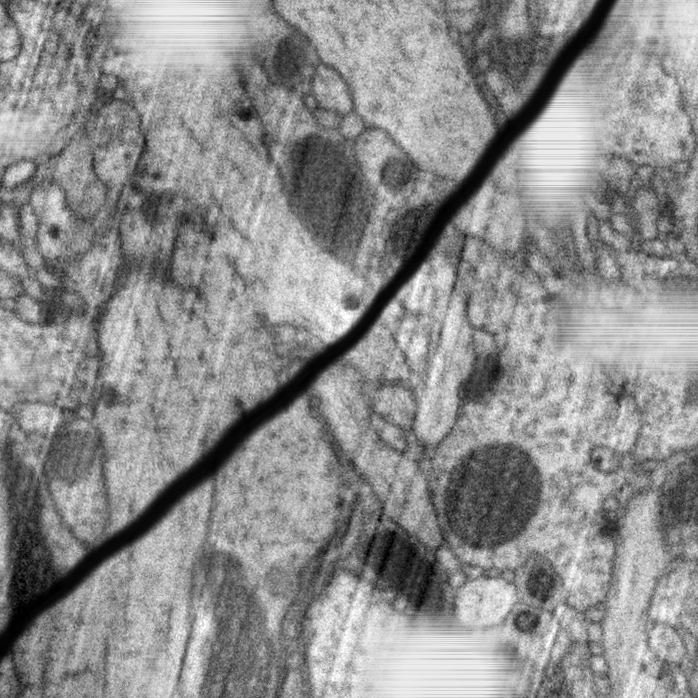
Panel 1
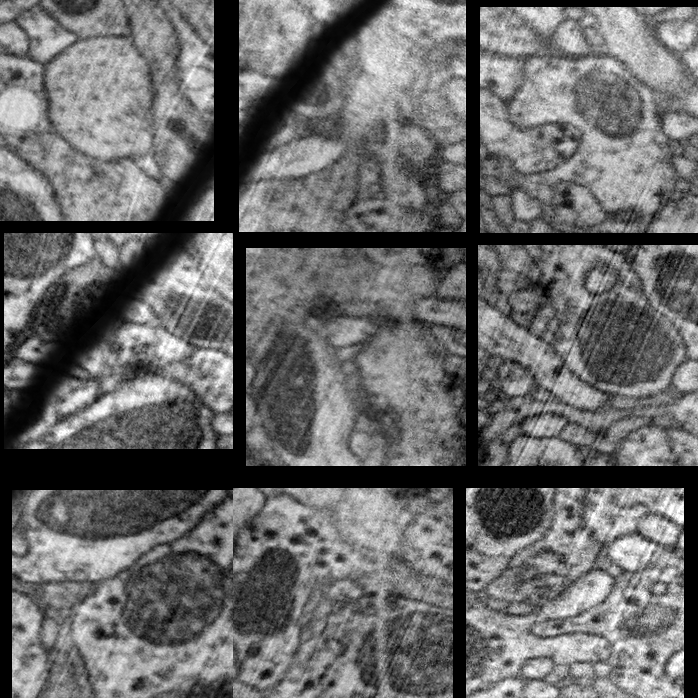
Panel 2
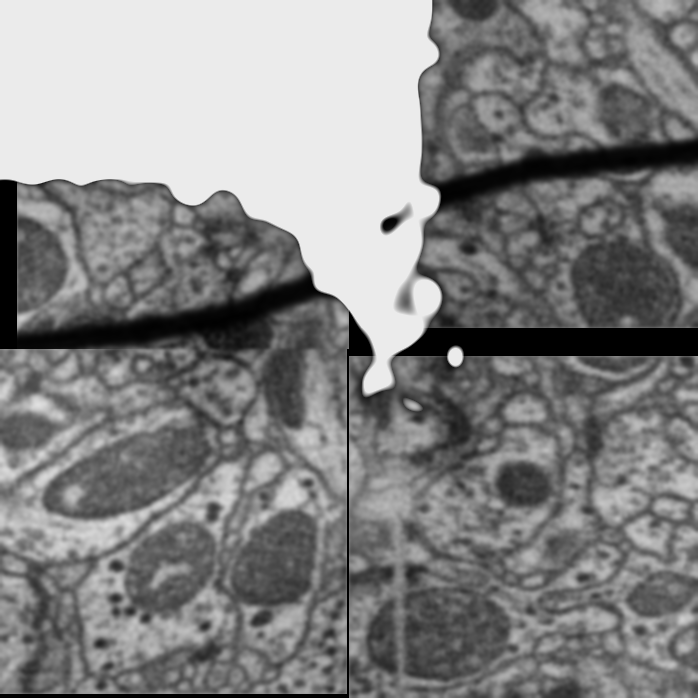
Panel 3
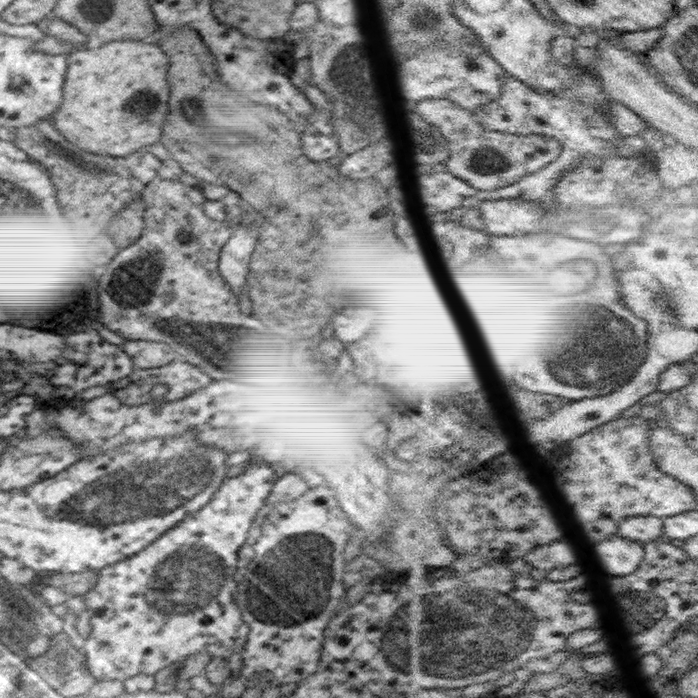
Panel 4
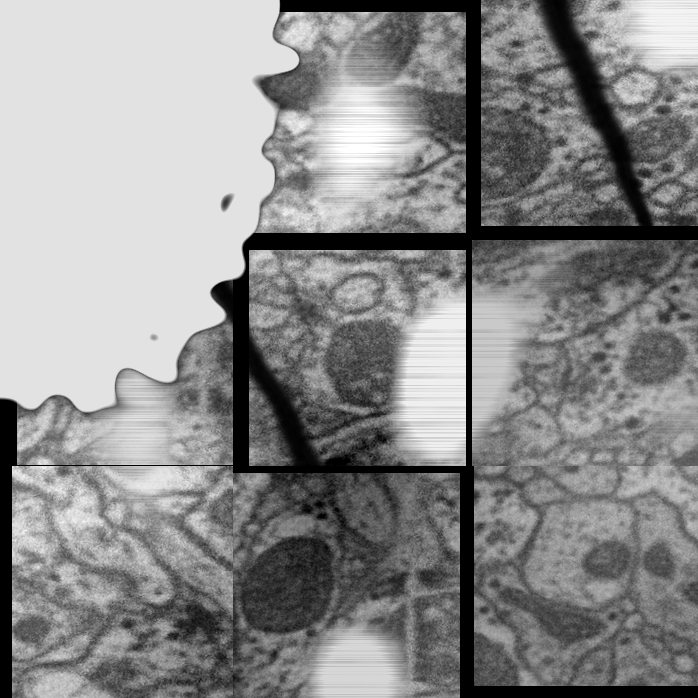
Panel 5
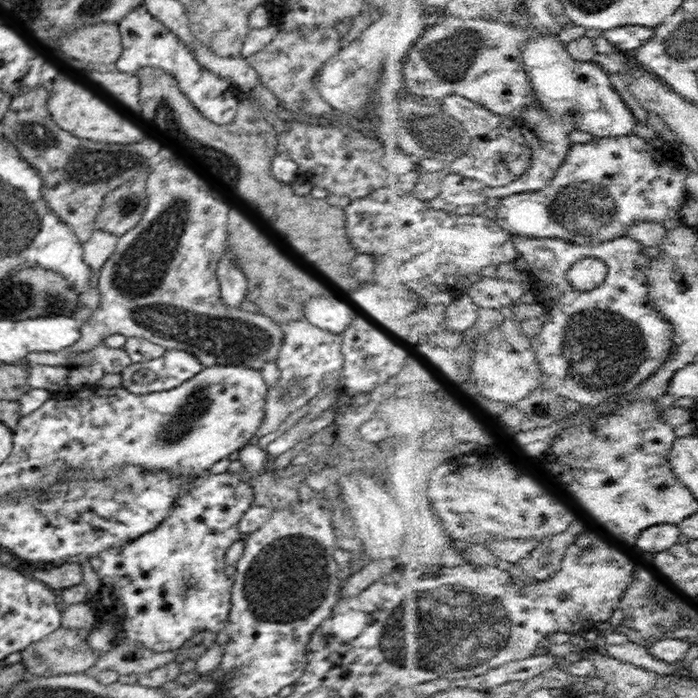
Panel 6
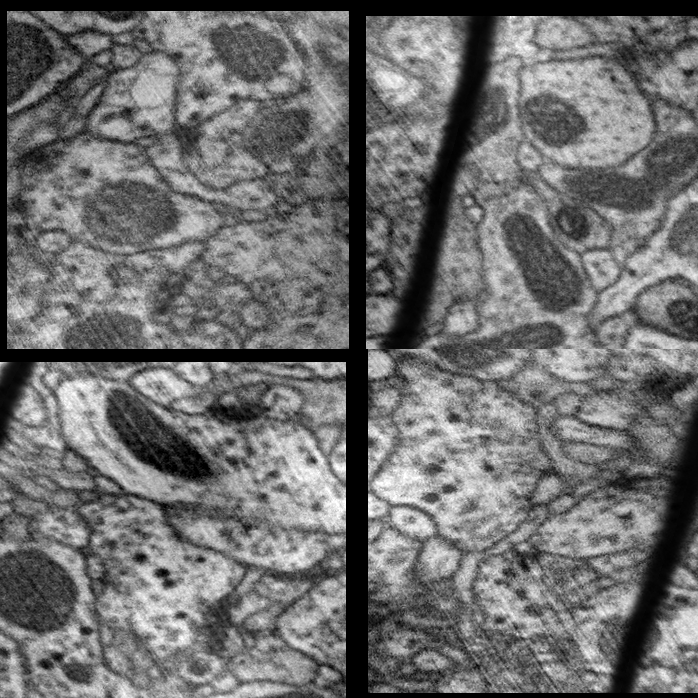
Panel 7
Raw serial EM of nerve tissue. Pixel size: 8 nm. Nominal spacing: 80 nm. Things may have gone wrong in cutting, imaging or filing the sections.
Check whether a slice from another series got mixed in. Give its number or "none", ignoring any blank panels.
1

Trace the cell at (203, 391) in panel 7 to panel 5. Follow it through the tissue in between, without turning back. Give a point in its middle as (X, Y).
(421, 153)

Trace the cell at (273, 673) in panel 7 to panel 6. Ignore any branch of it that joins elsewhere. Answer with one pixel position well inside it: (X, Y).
(64, 652)

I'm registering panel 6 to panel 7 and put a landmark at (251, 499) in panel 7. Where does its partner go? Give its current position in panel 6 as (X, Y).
(91, 479)

